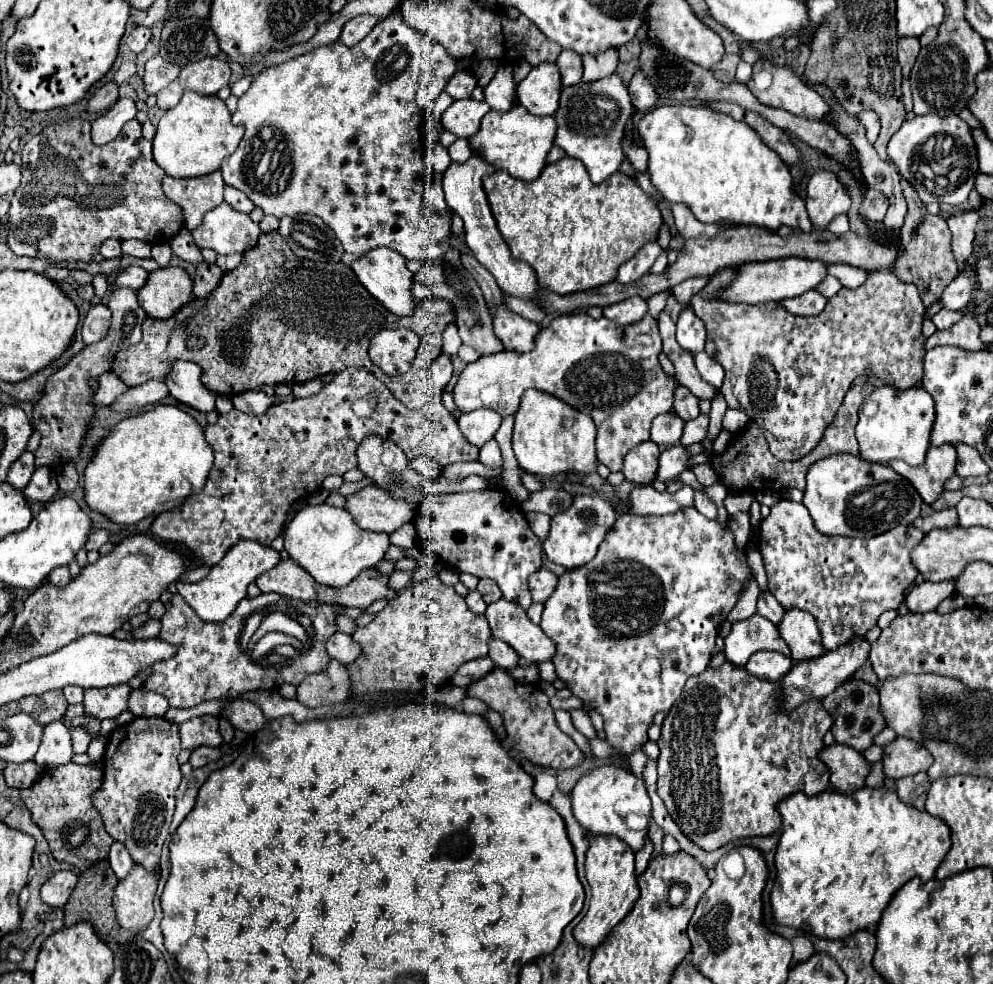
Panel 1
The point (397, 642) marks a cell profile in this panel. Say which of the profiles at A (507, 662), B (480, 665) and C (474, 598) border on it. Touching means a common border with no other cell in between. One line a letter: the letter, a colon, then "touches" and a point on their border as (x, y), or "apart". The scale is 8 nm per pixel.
A: touches (488, 646)
B: touches (464, 664)
C: touches (470, 608)

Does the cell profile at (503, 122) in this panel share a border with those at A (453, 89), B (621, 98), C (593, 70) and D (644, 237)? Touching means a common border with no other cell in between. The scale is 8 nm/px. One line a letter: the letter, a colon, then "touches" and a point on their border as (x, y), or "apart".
A: apart
B: touches (556, 129)
C: apart
D: touches (518, 178)

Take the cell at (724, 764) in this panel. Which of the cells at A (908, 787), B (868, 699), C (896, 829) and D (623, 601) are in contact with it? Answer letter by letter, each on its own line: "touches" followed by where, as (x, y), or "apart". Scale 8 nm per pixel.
A: apart
B: touches (829, 714)
C: touches (788, 796)
D: touches (683, 688)

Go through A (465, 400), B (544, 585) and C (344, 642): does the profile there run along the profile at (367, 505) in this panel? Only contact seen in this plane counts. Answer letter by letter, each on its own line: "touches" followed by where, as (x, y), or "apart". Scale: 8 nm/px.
A: apart
B: apart
C: apart

